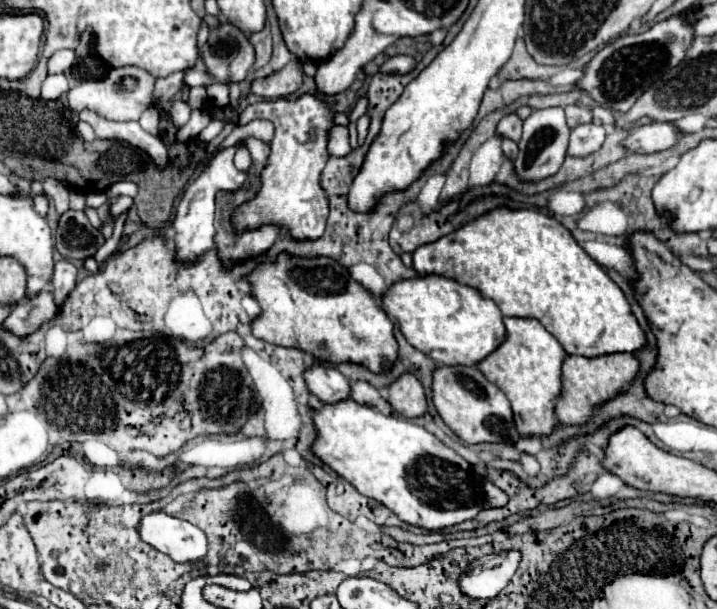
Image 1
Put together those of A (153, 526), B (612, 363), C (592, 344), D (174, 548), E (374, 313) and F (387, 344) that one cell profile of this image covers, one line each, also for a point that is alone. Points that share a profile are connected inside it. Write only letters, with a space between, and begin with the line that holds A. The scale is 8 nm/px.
A D
B
C
E F

